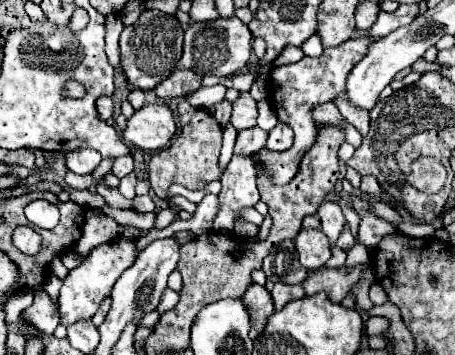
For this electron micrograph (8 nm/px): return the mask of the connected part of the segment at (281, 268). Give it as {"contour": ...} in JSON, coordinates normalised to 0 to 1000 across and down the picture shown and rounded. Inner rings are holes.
{"contour":[[[640,673],[600,696],[600,707],[578,730],[578,763],[600,797],[666,797],[684,775],[675,752],[662,752],[648,685]]]}

